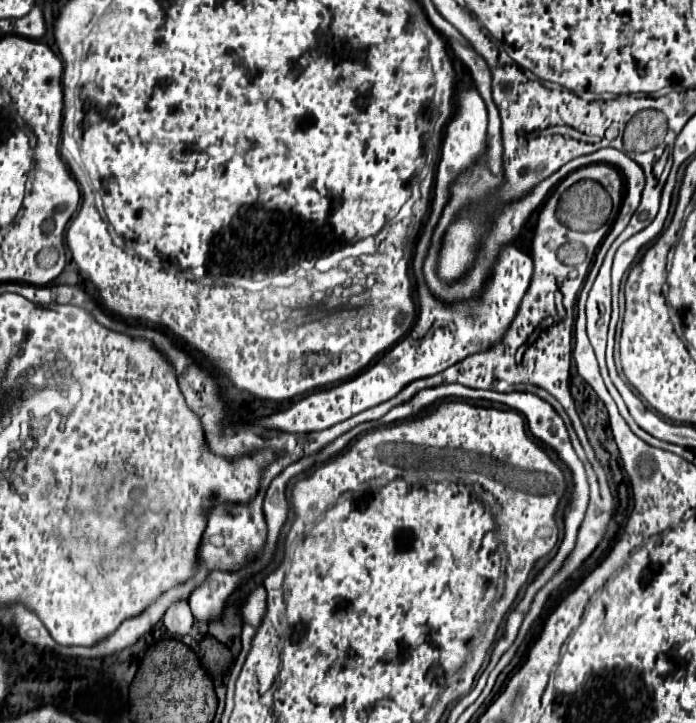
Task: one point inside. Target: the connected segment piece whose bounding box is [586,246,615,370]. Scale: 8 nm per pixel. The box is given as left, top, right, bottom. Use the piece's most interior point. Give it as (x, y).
(598, 306)

